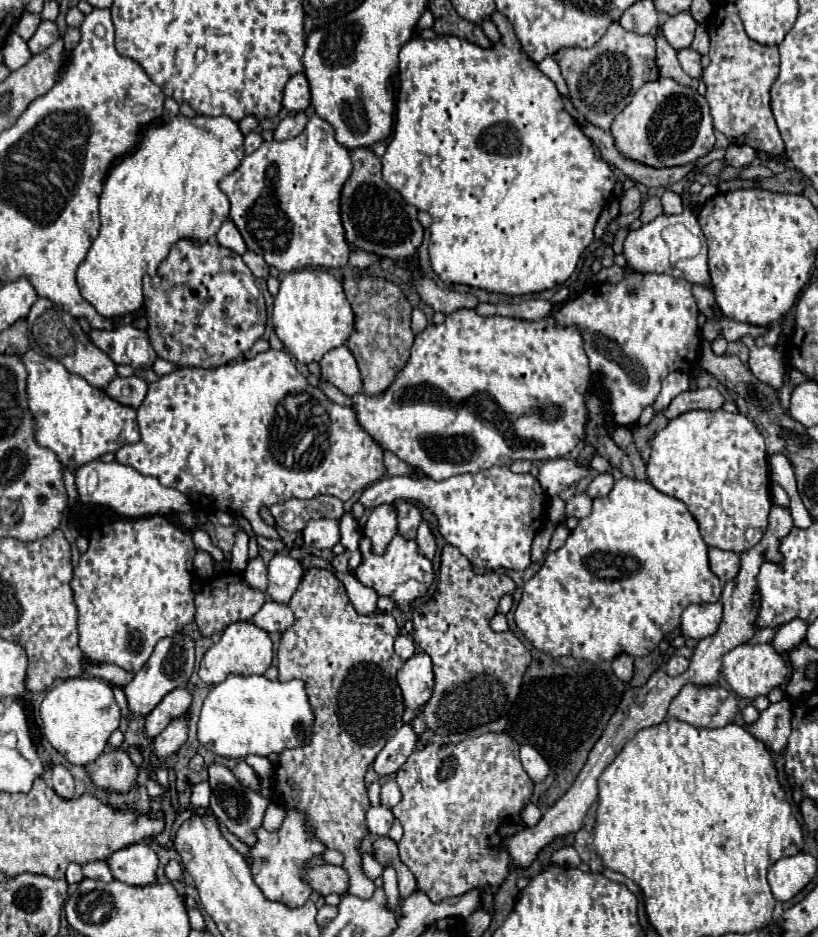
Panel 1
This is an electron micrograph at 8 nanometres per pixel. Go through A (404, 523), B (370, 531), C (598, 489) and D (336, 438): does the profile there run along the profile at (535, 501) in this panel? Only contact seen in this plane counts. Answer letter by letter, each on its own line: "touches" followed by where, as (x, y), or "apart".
A: touches (407, 500)
B: touches (384, 503)
C: apart
D: touches (374, 483)

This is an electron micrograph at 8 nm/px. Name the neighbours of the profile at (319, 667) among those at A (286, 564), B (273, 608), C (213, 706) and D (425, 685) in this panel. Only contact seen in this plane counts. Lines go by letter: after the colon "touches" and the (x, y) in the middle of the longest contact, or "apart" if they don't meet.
A: touches (298, 585)
B: touches (293, 615)
C: touches (309, 707)
D: touches (400, 687)

